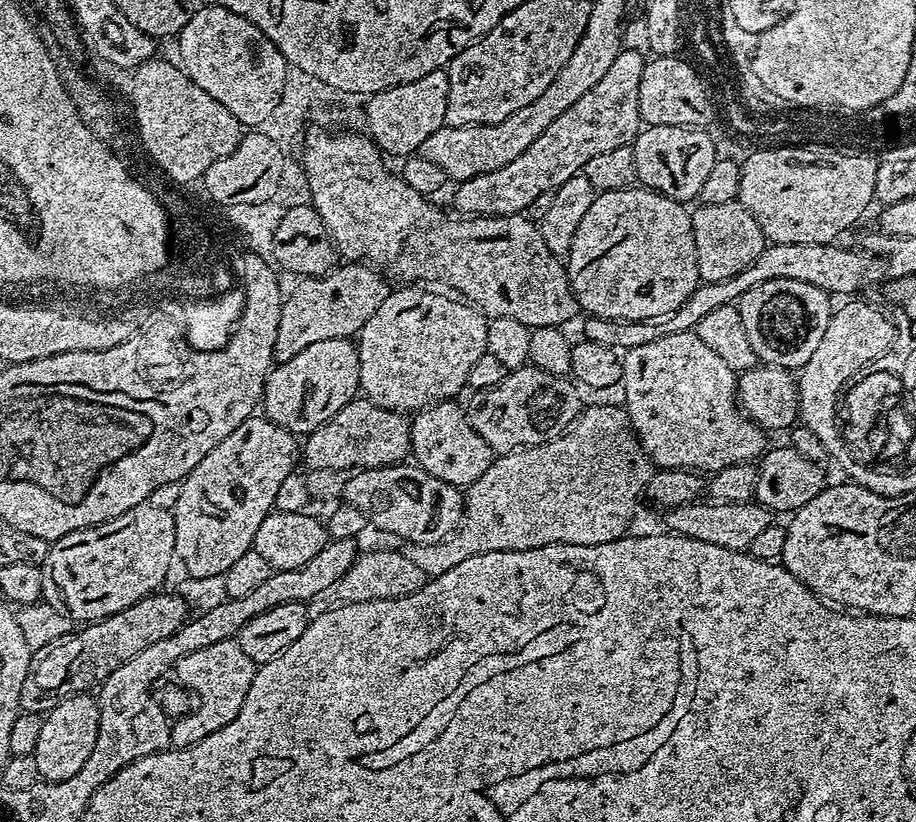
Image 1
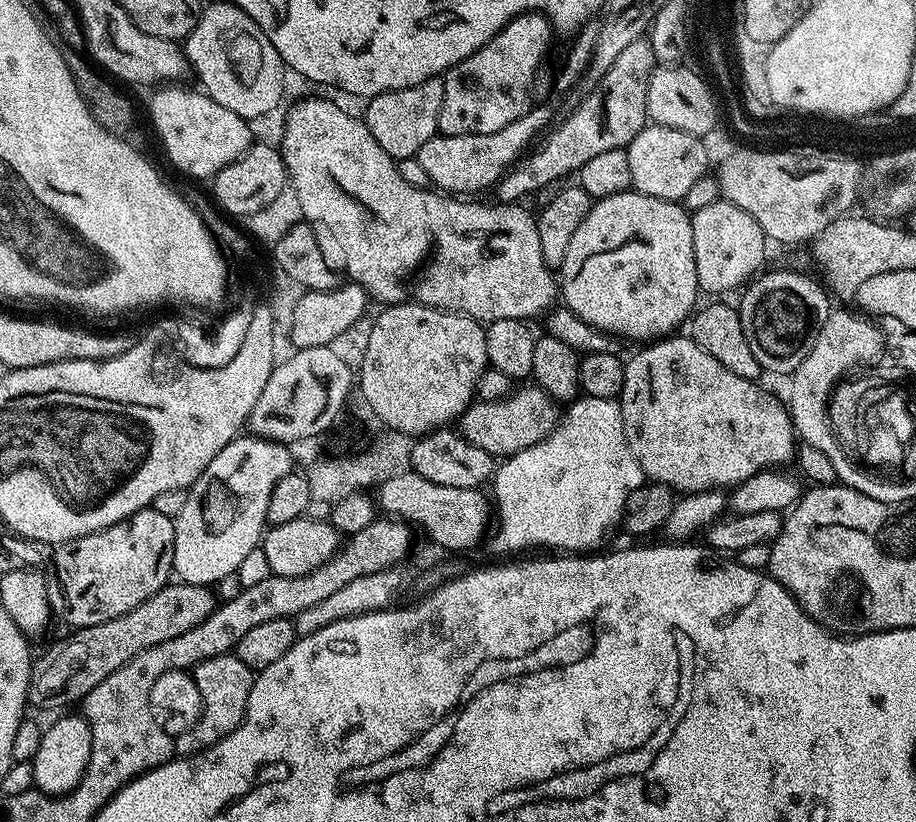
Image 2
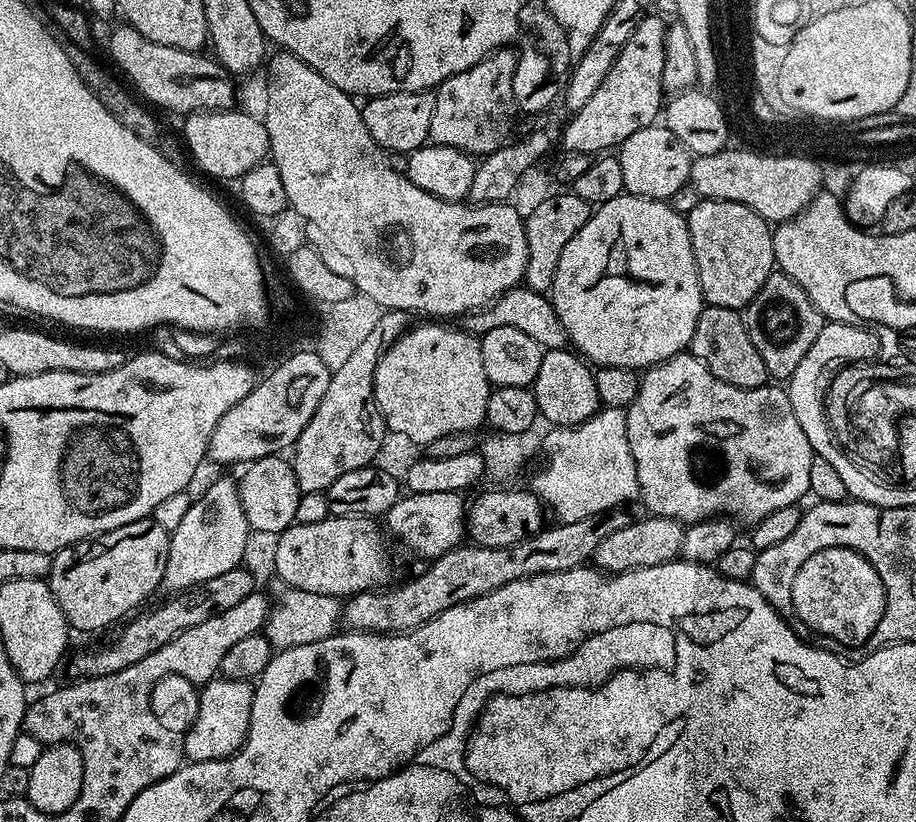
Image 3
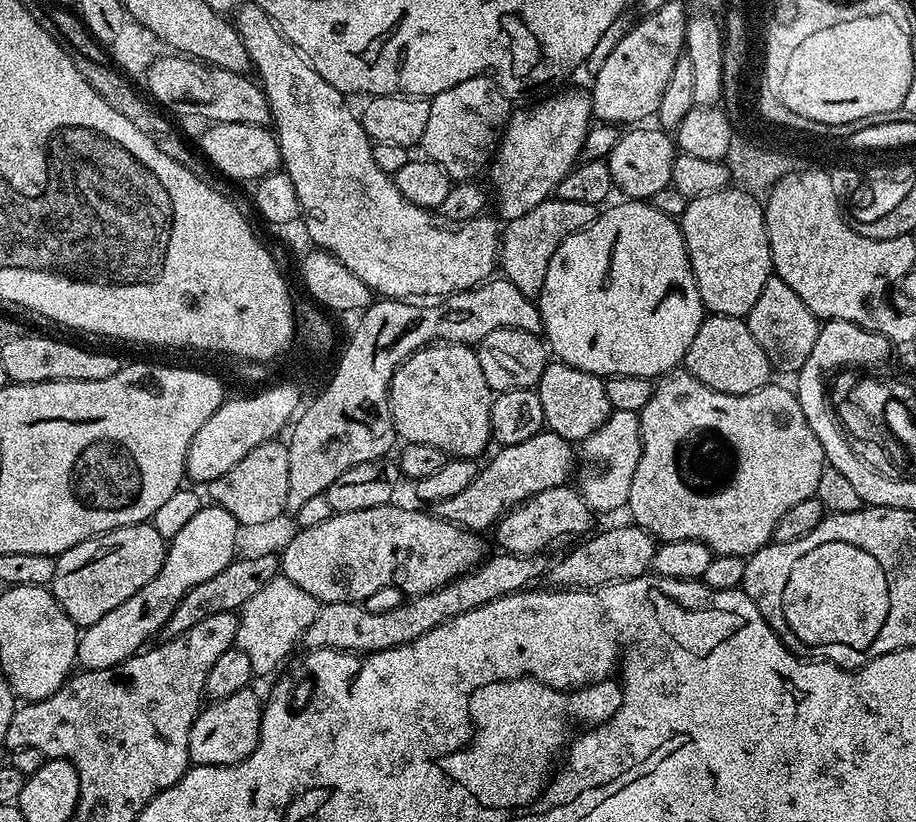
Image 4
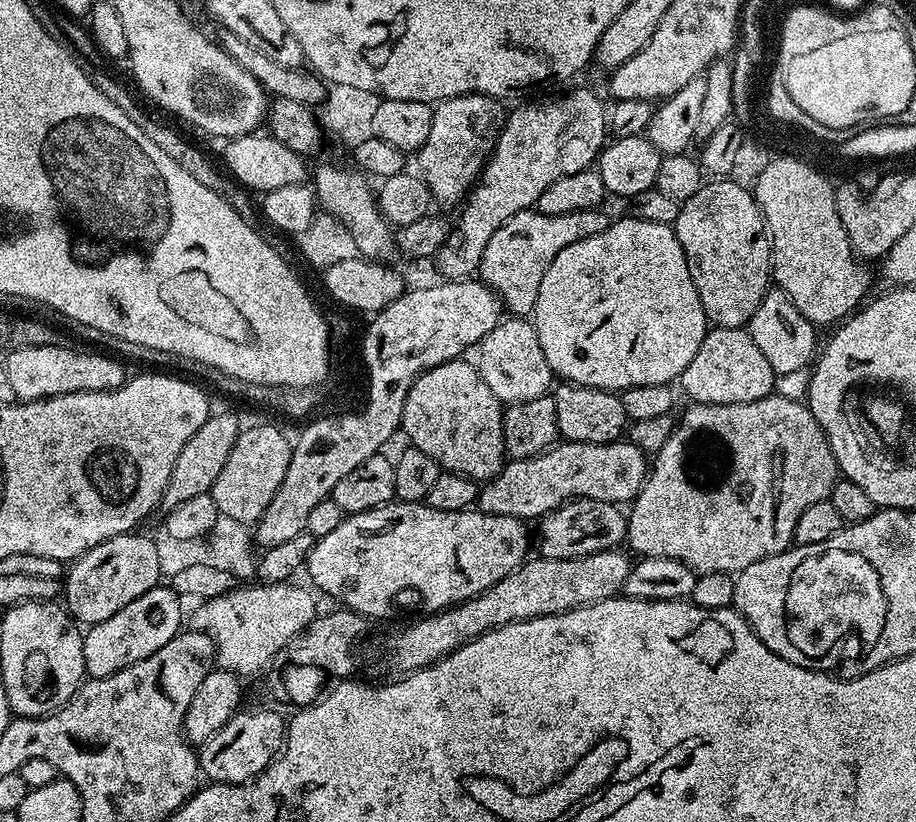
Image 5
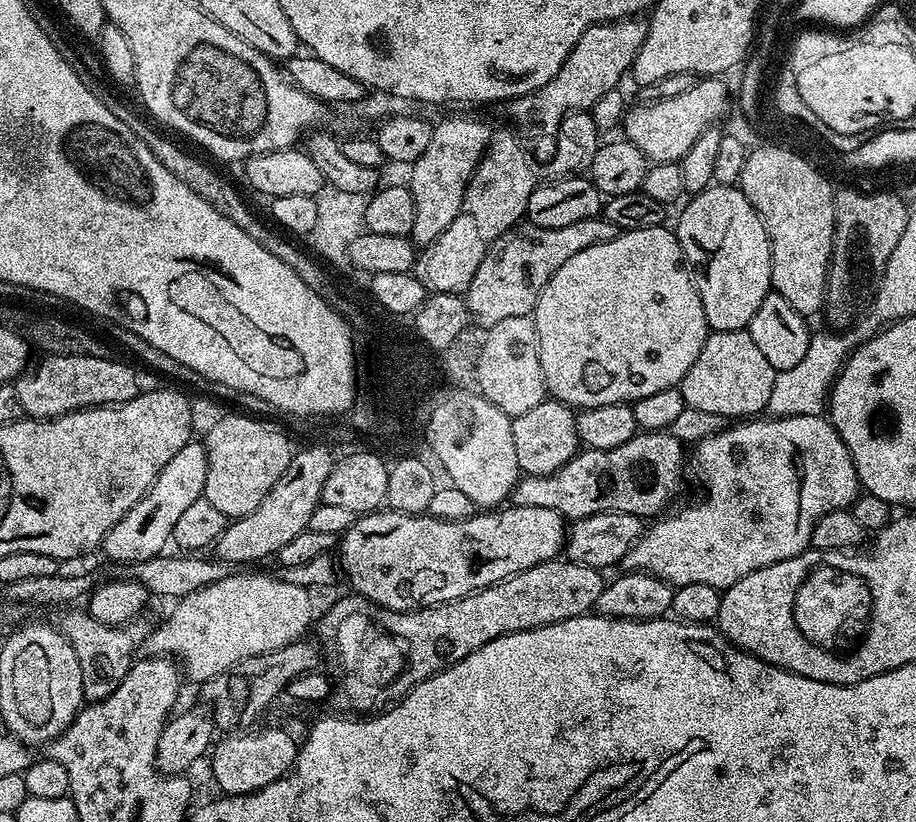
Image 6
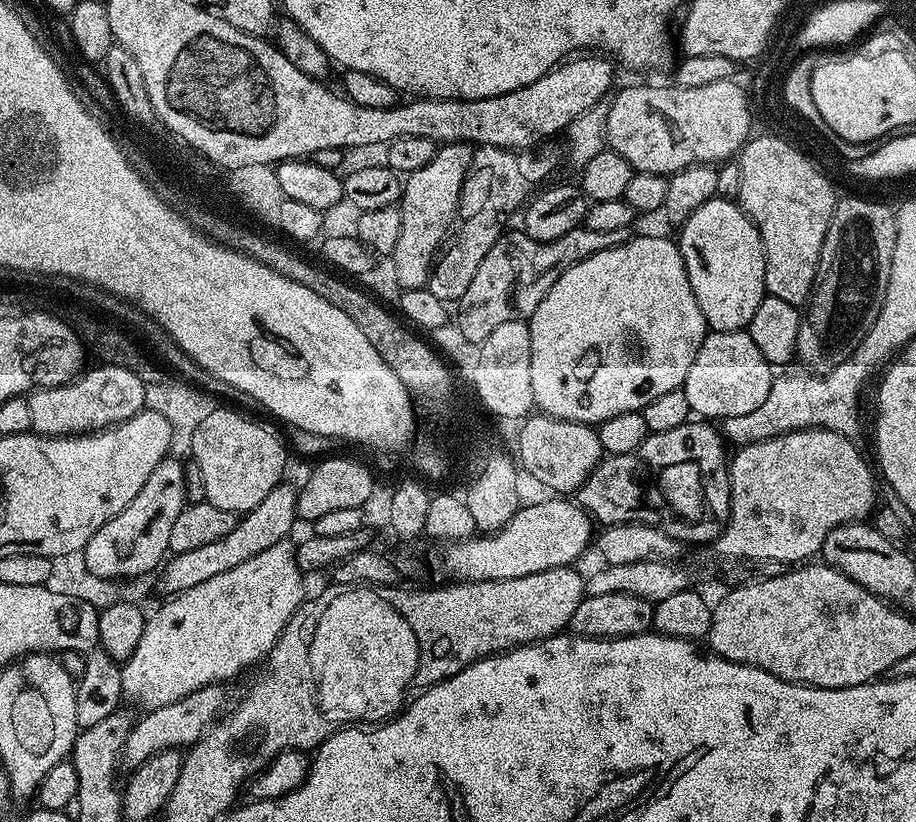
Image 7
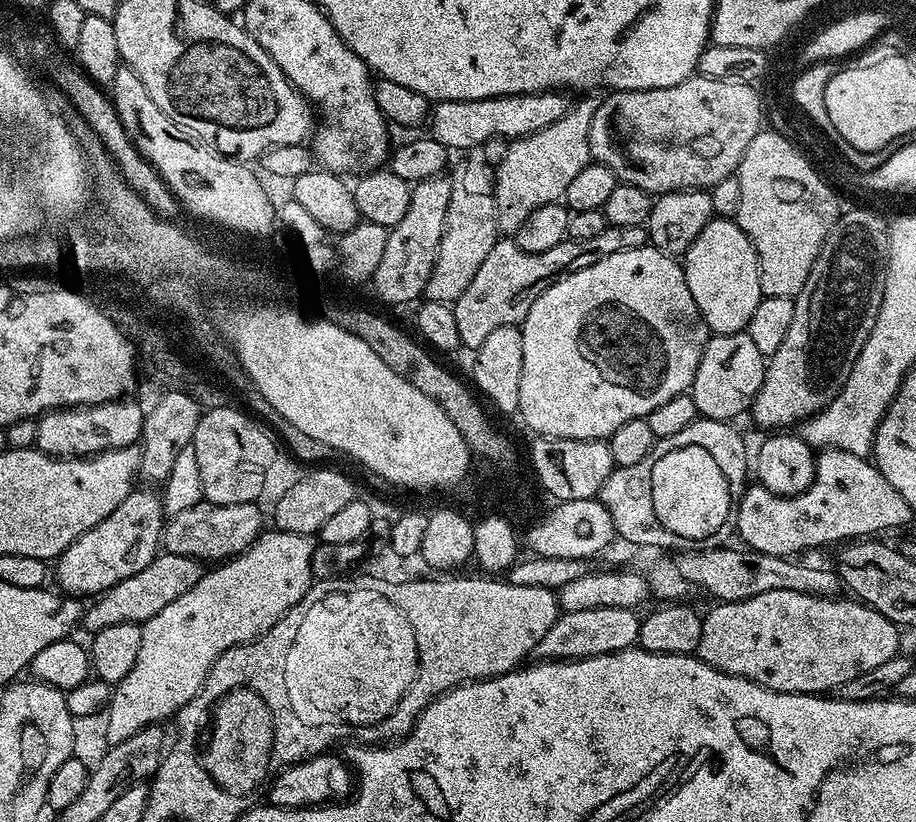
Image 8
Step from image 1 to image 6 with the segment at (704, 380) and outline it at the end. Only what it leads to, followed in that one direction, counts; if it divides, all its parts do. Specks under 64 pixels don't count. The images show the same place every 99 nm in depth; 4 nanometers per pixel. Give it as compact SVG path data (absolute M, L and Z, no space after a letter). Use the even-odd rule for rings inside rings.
M823 415L819 416L777 416L760 420L764 418L748 418L743 422L736 422L733 426L725 426L721 432L716 432L712 436L699 441L691 449L690 464L696 467L696 476L700 479L700 484L704 487L704 497L696 500L693 504L688 504L685 508L680 508L677 512L669 511L659 518L653 519L647 525L638 539L630 546L628 553L620 559L619 567L624 572L648 572L668 584L681 588L691 584L701 584L702 586L714 586L718 590L723 590L734 586L738 578L746 578L759 568L770 566L774 562L782 562L786 558L794 558L799 552L805 551L812 543L812 527L822 518L831 512L851 509L857 496L861 495L862 489L860 479L856 473L856 467L852 461L850 450L842 442L842 438L836 433L836 427L832 425L831 420Z

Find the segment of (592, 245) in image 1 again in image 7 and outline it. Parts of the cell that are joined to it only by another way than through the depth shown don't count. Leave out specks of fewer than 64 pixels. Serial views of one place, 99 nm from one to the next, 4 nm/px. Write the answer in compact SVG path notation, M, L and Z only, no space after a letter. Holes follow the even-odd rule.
M633 235L622 246L602 250L566 270L550 286L546 298L538 302L530 319L527 321L530 330L530 387L534 389L534 405L543 415L553 416L559 420L569 420L580 424L599 426L603 420L614 418L618 414L638 412L654 402L661 394L683 385L686 374L690 374L690 362L694 362L694 354L702 346L704 337L710 329L698 302L694 298L694 290L690 286L690 278L686 274L684 259L680 253L680 245L675 239L667 240L664 236L636 236Z

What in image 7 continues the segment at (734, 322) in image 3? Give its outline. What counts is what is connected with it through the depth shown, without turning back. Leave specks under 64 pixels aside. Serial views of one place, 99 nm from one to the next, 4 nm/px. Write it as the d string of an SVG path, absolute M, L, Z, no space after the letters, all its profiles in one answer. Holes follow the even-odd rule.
M747 330L709 331L698 354L694 354L694 362L690 362L690 374L686 374L682 387L686 402L690 402L697 417L719 422L726 418L738 418L738 414L750 414L750 410L758 410L766 394L770 394L773 379L773 365L762 358L762 350L754 346L754 338L750 338Z

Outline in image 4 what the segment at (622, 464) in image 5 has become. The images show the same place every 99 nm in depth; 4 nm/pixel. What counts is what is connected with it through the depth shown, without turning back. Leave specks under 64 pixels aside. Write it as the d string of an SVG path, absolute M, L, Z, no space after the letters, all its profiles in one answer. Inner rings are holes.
M542 431L526 442L514 446L503 446L500 453L487 465L481 467L478 478L466 486L466 490L446 502L434 506L434 514L440 520L457 524L468 532L484 534L484 531L495 529L502 517L520 504L525 504L534 494L542 490L554 490L565 487L576 468L576 456L572 453L573 445L558 434Z

